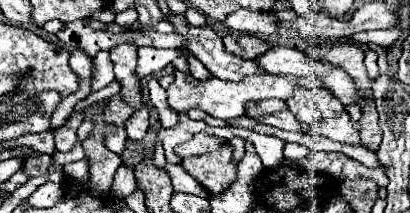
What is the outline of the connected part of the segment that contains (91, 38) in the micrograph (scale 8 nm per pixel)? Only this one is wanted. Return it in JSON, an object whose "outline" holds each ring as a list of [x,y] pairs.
{"outline":[[[76,20],[64,24],[64,28],[56,32],[56,38],[68,48],[80,48],[88,56],[94,56],[100,50],[112,50],[116,44],[134,42],[134,32],[114,34],[114,32],[94,30],[86,20]]]}

